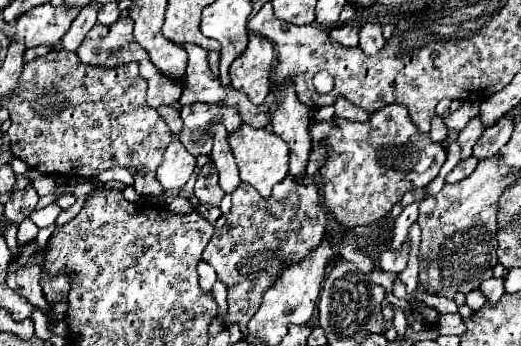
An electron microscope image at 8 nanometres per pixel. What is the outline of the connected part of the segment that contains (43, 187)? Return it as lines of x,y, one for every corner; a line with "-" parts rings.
32,170
32,186
40,196
49,195
49,193
55,191
53,177
42,174
37,170

